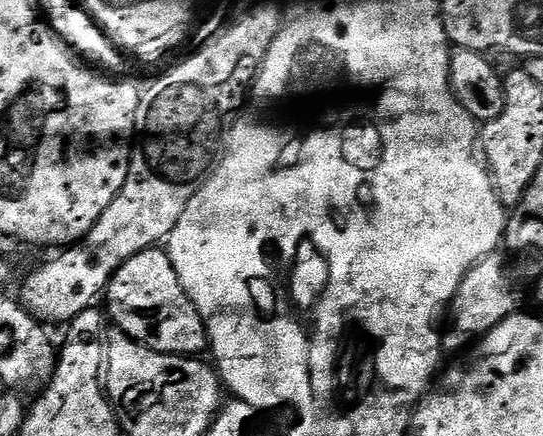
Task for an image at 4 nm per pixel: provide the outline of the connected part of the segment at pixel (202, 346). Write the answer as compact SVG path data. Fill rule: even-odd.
M150 252L142 258L135 259L121 275L117 288L117 326L124 337L151 352L166 354L169 358L205 358L212 351L211 336L199 312L195 312L191 300L183 296L183 288L179 288L175 272L171 272L168 257L161 255L160 258L157 252Z

